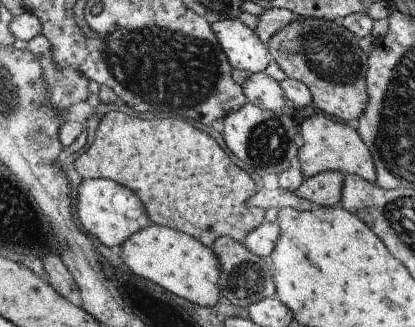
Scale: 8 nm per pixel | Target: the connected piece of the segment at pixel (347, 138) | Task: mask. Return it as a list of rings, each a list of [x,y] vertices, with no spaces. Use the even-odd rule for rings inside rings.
[[[312,114],[299,125],[304,143],[297,151],[296,163],[303,176],[309,178],[327,171],[341,171],[344,174],[356,174],[370,183],[376,181],[376,170],[370,150],[360,134],[349,124],[334,121],[322,114]]]

